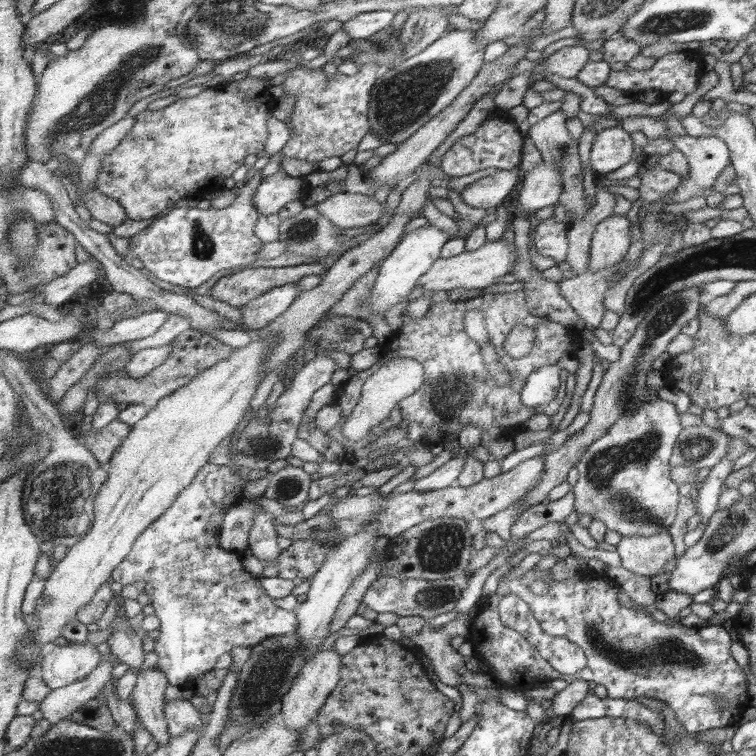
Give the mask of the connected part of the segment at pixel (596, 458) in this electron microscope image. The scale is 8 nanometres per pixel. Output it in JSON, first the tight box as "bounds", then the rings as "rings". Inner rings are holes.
{"bounds":[572,397,682,537],"rings":[[[653,397],[635,410],[626,413],[620,420],[608,429],[608,432],[594,441],[584,456],[579,460],[577,469],[579,479],[572,488],[574,492],[574,512],[578,515],[588,515],[592,521],[606,525],[606,529],[618,532],[621,537],[655,536],[660,532],[668,532],[675,524],[679,512],[677,483],[671,477],[670,460],[674,444],[678,444],[679,434],[682,433],[680,416],[672,402]]]}

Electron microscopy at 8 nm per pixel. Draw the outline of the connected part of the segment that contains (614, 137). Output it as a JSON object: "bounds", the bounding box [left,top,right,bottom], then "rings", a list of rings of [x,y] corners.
{"bounds":[589,128,637,178],"rings":[[[606,128],[596,135],[592,143],[589,164],[602,178],[607,173],[622,169],[637,152],[626,129]]]}

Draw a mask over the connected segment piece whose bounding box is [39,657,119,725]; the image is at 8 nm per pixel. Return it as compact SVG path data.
M105 657L99 667L84 680L56 688L39 702L39 710L47 724L56 724L62 719L70 719L86 702L92 700L112 678L112 670L119 662Z

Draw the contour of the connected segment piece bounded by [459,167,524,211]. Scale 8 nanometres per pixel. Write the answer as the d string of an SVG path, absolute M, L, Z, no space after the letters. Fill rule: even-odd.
M520 167L513 170L499 170L499 172L497 170L492 176L466 186L459 195L468 206L492 211L510 196L510 192L516 188L523 174Z

